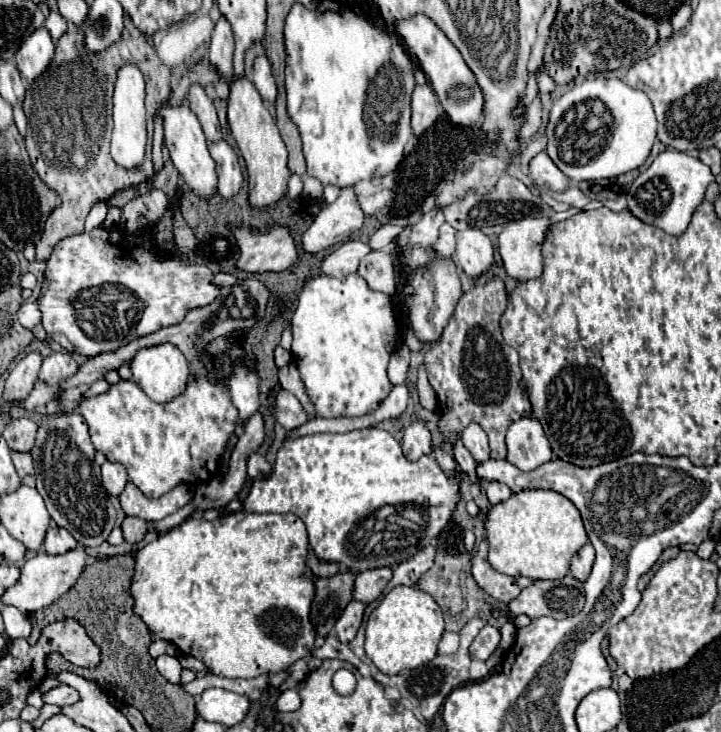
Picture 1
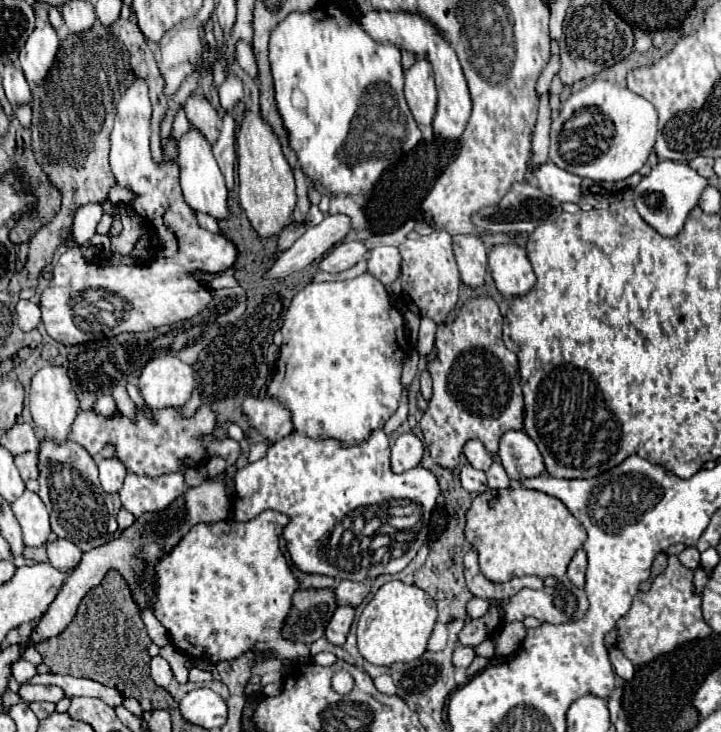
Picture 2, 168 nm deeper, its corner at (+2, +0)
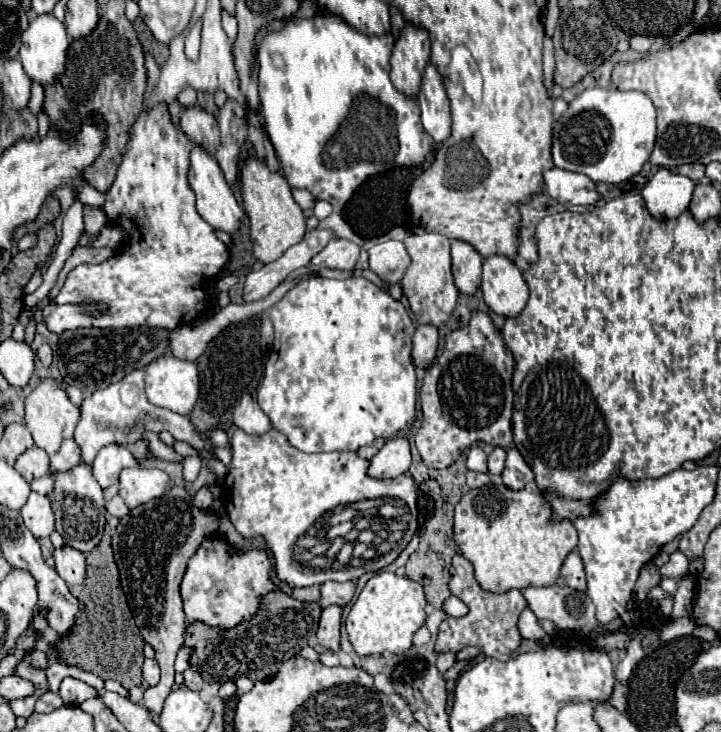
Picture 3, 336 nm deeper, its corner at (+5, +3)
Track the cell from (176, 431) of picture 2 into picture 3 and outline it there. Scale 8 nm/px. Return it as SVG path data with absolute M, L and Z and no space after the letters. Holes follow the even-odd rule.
M66 438L60 446L60 450L50 456L50 472L56 470L70 470L82 460L82 454L78 452L78 444L74 444L74 438Z

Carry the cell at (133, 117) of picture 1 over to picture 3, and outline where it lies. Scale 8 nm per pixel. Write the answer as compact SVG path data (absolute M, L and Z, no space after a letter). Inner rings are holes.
M154 106L142 110L128 134L130 138L126 142L126 152L118 166L114 184L106 192L104 212L110 222L120 222L130 236L120 250L120 256L102 264L80 264L68 274L54 302L42 308L44 322L54 334L76 328L176 328L180 324L194 324L206 302L206 294L200 290L202 280L216 277L227 268L230 257L228 246L216 238L214 228L196 212L194 194L186 182L192 142L178 126L170 122L168 108Z

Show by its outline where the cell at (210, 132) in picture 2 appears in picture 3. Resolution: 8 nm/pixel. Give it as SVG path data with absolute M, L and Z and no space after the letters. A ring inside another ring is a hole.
M186 108L180 118L180 130L194 142L210 144L210 152L218 144L218 122L204 108Z

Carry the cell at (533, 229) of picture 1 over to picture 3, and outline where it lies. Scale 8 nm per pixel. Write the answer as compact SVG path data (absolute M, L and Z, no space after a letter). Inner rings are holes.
M506 256L484 260L482 292L488 308L502 316L518 316L530 294L520 268Z

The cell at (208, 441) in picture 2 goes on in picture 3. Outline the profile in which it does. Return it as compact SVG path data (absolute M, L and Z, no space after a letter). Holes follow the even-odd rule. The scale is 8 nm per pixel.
M134 370L124 380L110 384L104 390L96 390L92 396L88 396L84 400L80 414L82 416L76 426L74 440L82 448L82 462L86 462L86 464L92 464L94 456L98 454L98 450L102 446L112 444L112 442L134 444L142 436L144 430L152 430L152 432L168 430L174 436L174 440L186 442L188 446L192 446L196 450L200 450L208 444L208 440L194 428L190 416L182 416L182 414L158 408L148 402L146 394L144 394L144 372L142 370Z

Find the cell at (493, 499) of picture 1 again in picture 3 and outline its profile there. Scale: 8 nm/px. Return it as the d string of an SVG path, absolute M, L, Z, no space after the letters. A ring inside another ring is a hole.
M494 448L492 454L488 456L488 474L502 474L504 458L506 458L504 448Z

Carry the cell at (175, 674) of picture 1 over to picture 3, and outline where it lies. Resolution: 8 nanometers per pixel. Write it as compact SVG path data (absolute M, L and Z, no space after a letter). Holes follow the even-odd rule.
M144 660L142 674L144 674L144 680L146 680L148 686L156 686L158 680L160 680L160 668L158 668L158 662L156 662L156 660Z

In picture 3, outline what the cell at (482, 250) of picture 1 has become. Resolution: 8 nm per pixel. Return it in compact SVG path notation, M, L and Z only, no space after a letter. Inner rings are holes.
M452 240L452 274L462 294L474 294L482 278L482 256L464 240Z

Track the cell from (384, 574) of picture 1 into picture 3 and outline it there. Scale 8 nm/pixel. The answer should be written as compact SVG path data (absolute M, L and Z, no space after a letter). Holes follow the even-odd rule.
M324 582L320 586L322 590L322 598L320 598L320 606L322 608L328 608L332 604L338 604L338 606L346 606L354 592L356 592L356 584L354 582Z

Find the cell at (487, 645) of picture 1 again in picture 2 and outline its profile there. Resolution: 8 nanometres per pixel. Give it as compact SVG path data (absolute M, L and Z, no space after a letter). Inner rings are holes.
M463 645L455 647L455 651L453 651L453 665L455 667L469 667L473 659L475 659L475 651L471 647L463 647Z

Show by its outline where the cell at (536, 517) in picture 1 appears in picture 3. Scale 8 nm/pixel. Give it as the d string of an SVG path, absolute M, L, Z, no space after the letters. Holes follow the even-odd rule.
M486 484L468 490L454 510L454 540L472 564L484 590L508 592L524 586L552 586L564 558L576 548L578 534L570 520L552 520L550 502L540 492Z

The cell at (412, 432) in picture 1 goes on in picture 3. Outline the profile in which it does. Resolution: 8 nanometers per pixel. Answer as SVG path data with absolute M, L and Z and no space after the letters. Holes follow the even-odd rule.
M390 438L370 460L368 474L374 478L396 478L408 472L412 462L408 438Z

